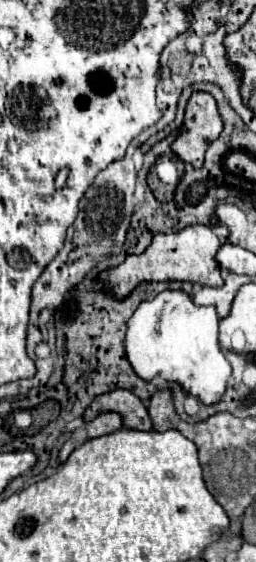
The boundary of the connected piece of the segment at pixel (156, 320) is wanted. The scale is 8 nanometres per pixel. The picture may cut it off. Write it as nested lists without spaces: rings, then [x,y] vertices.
[[[166,289],[152,301],[142,301],[126,321],[126,327],[126,355],[138,377],[146,381],[154,377],[176,381],[186,393],[206,405],[216,405],[222,399],[232,367],[218,343],[218,315],[214,307],[198,307],[186,291]]]

